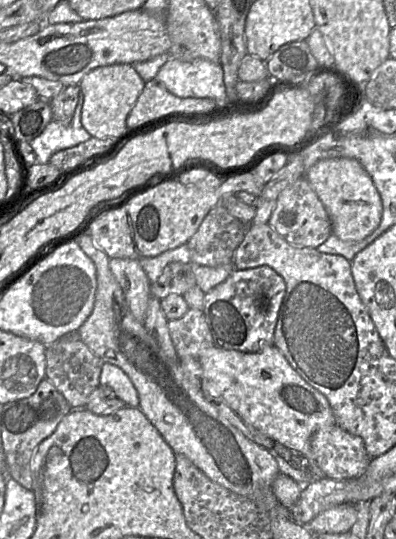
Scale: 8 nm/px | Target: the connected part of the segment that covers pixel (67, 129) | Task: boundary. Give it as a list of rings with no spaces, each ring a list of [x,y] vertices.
[[[80,92],[70,124],[62,124],[53,119],[40,135],[29,142],[36,154],[35,164],[49,163],[54,153],[77,146],[92,137],[82,125],[81,113],[83,103],[84,97]]]

